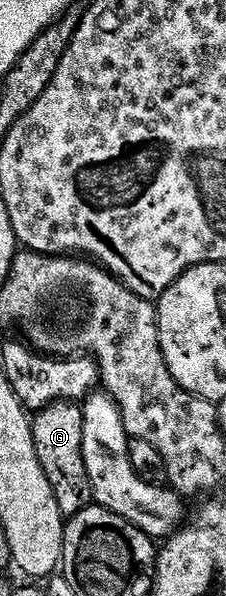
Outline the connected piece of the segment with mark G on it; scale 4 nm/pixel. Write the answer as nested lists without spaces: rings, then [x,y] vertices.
[[[56,401],[50,407],[39,410],[32,421],[32,438],[34,451],[38,455],[38,463],[42,463],[42,471],[46,471],[46,479],[50,479],[54,499],[58,499],[58,507],[65,518],[70,518],[78,511],[82,511],[92,501],[90,479],[86,475],[86,463],[82,459],[83,414],[83,408],[75,401]]]

